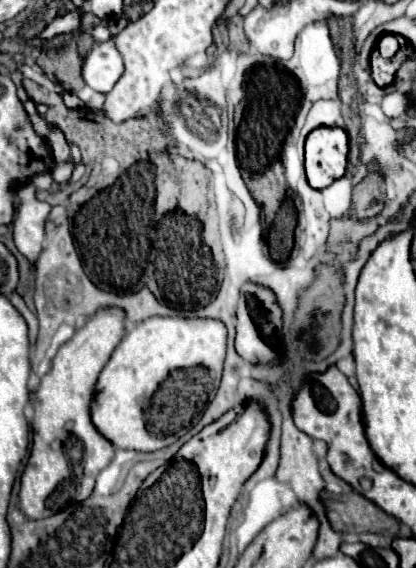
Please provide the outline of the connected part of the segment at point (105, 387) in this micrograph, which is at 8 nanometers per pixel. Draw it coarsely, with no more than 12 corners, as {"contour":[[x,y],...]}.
{"contour":[[147,318],[99,374],[119,450],[177,442],[221,380],[217,320]]}

